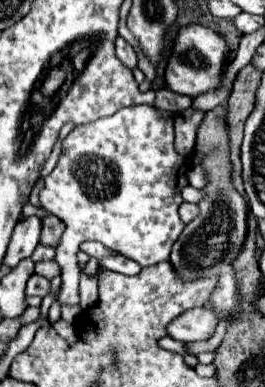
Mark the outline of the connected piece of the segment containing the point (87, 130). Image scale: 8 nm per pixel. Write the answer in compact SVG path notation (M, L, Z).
M136 104L136 106L128 106L128 108L122 108L118 110L114 116L108 116L106 120L96 120L94 124L84 124L84 126L76 126L62 142L62 156L56 164L56 168L46 176L44 180L44 188L40 192L40 206L46 208L50 214L58 216L64 224L66 224L66 230L62 234L62 240L56 248L56 262L60 266L60 278L62 278L62 290L58 294L58 302L60 306L78 306L80 304L79 296L79 282L82 274L82 270L76 262L76 252L80 248L82 242L86 240L96 240L96 242L102 242L106 248L114 250L114 252L122 252L126 258L130 260L136 260L138 264L142 266L152 266L152 264L158 264L158 262L164 262L168 260L170 256L170 248L174 244L174 240L180 236L182 228L184 228L184 222L180 220L178 216L178 206L182 204L182 196L180 196L180 190L188 184L188 162L182 160L176 150L174 150L174 128L172 128L172 118L160 118L156 108L154 106L148 106L148 104Z

